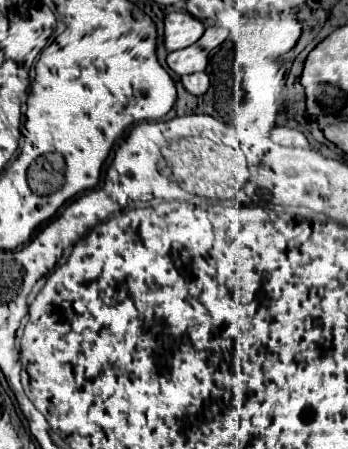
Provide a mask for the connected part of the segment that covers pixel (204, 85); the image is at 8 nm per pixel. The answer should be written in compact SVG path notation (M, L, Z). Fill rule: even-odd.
M194 72L194 74L182 76L182 84L184 84L184 88L186 88L190 94L200 96L200 94L204 94L204 92L208 90L210 80L208 80L206 72Z

